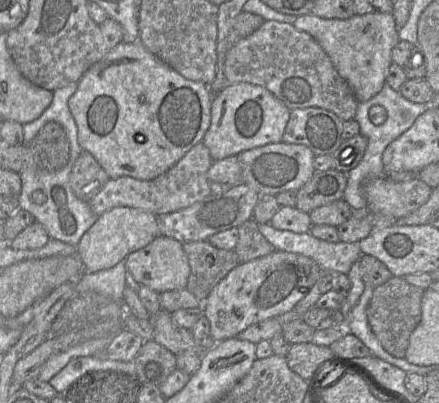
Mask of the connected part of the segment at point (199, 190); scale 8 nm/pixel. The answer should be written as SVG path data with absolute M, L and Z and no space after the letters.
M199 142L168 171L154 179L139 180L130 176L110 179L89 204L97 216L114 207L132 207L157 216L185 209L211 194L207 173L212 163L209 149Z

